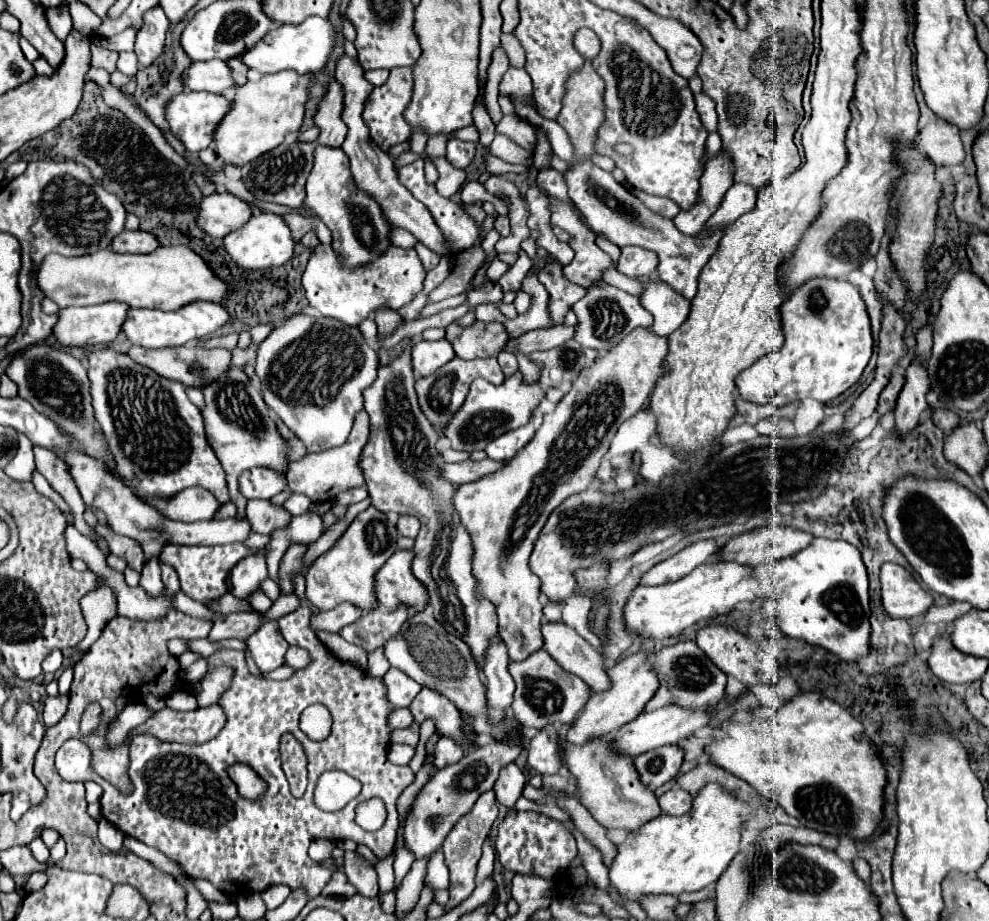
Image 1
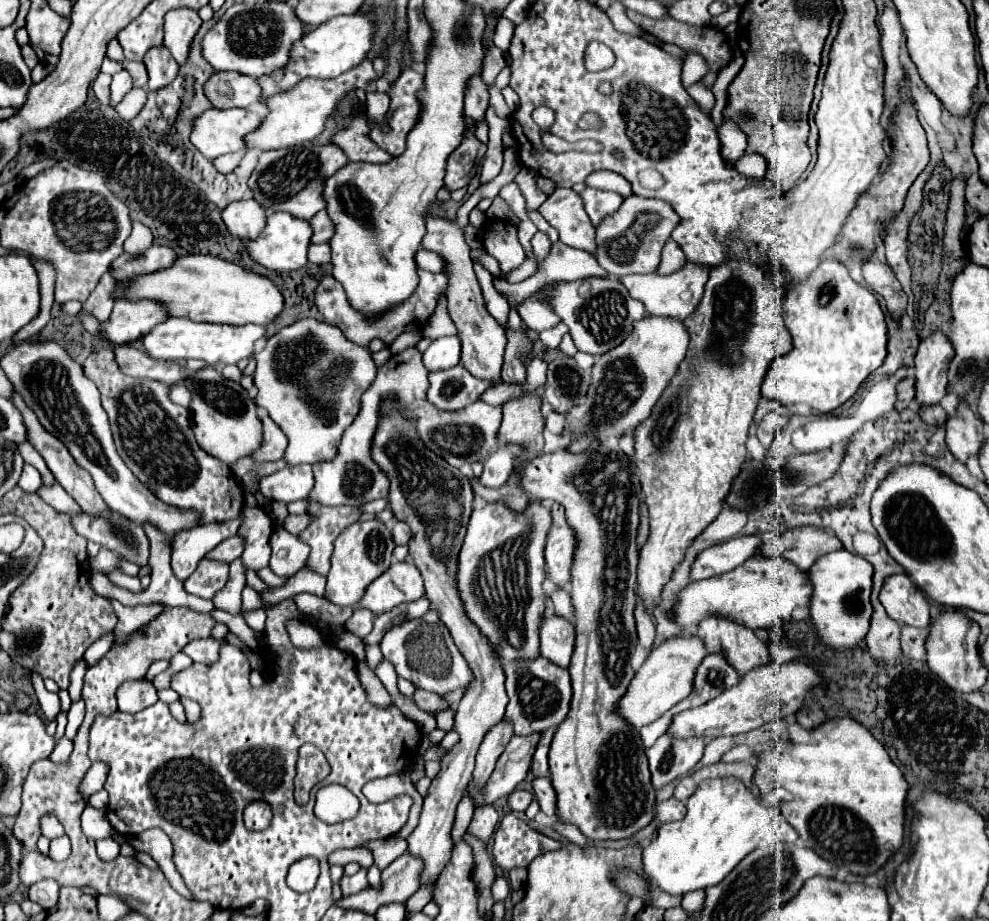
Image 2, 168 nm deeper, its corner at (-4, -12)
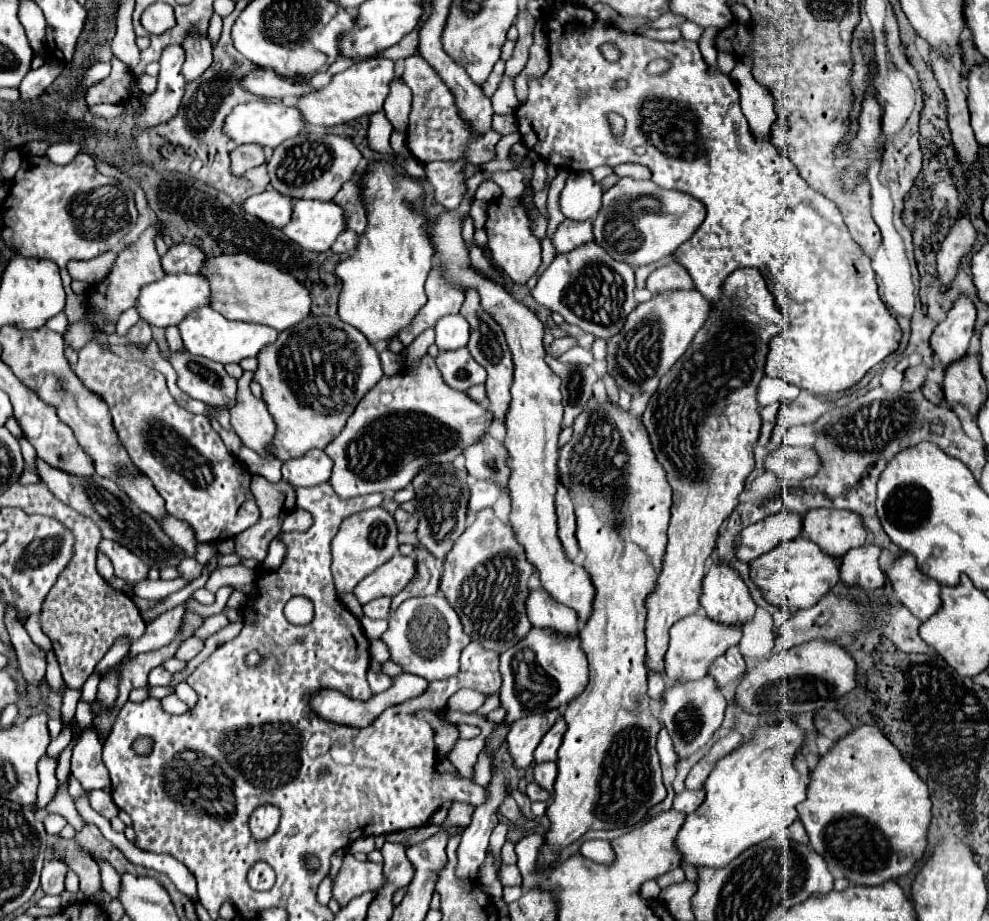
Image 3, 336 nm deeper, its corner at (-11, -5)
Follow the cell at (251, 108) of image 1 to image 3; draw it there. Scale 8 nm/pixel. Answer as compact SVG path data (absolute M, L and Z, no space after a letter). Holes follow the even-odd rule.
M383 57L363 59L361 63L353 65L351 69L337 73L331 79L331 83L325 85L321 91L301 97L297 107L303 113L307 127L313 127L313 125L333 127L333 125L347 123L347 121L353 121L359 117L369 117L383 109L383 101L389 95L389 83L393 79L397 79L393 61L383 59Z

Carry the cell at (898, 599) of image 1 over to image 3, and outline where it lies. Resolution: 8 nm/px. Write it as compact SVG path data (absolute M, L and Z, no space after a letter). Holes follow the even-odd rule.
M907 551L897 555L887 569L887 577L895 589L897 599L921 621L927 621L939 607L939 583L927 575L923 575L917 565L915 557Z

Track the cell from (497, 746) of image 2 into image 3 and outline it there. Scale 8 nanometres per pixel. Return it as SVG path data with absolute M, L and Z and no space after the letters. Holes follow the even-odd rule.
M493 771L493 783L487 785L487 803L479 805L471 817L469 827L461 835L461 843L457 847L457 877L465 883L475 883L479 865L485 861L485 851L489 847L489 837L493 827L497 825L497 807L503 801L505 785L503 775Z

